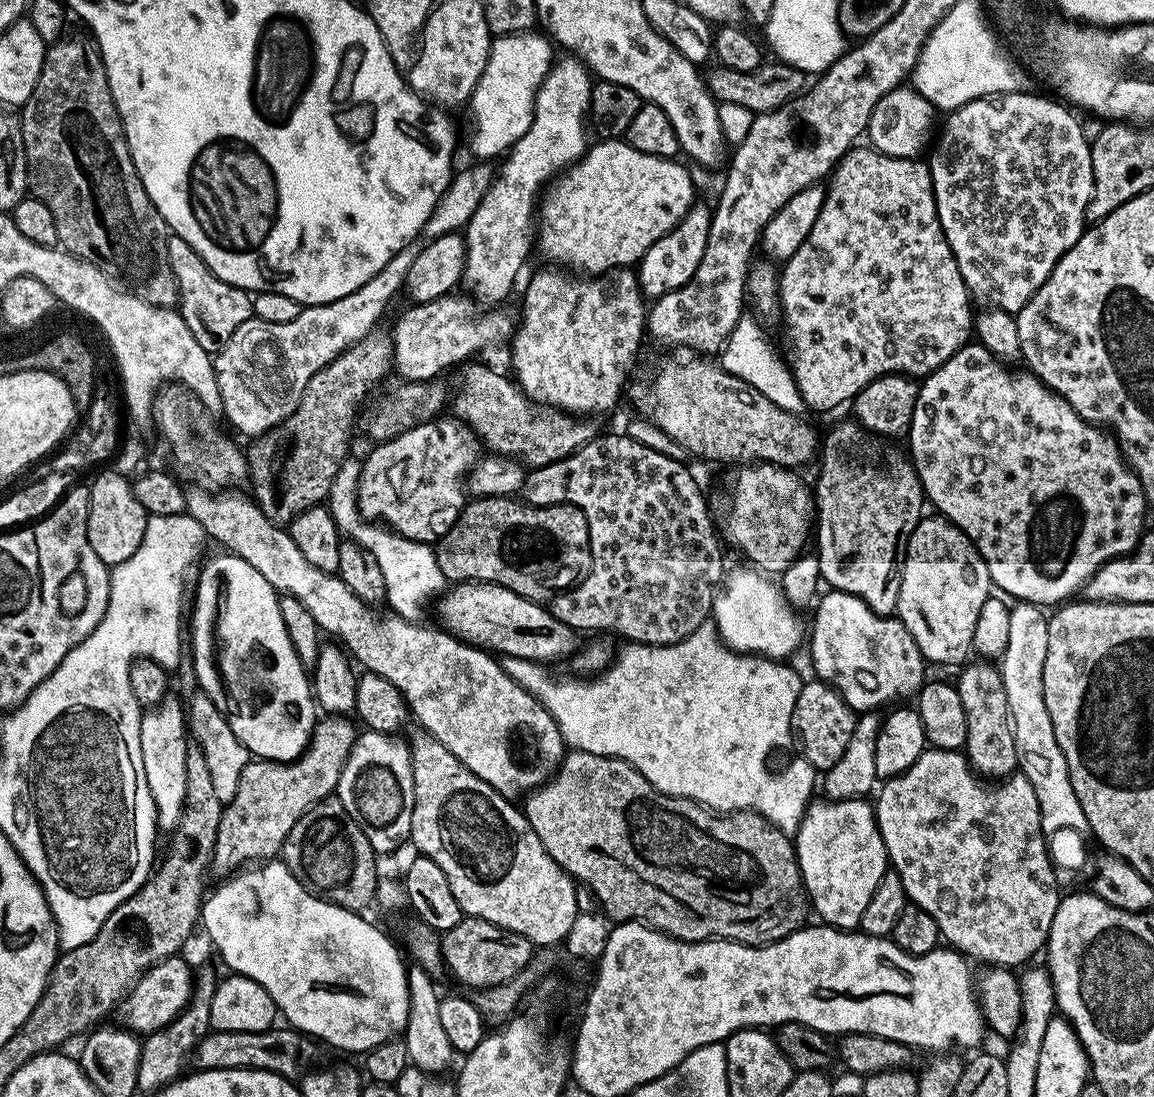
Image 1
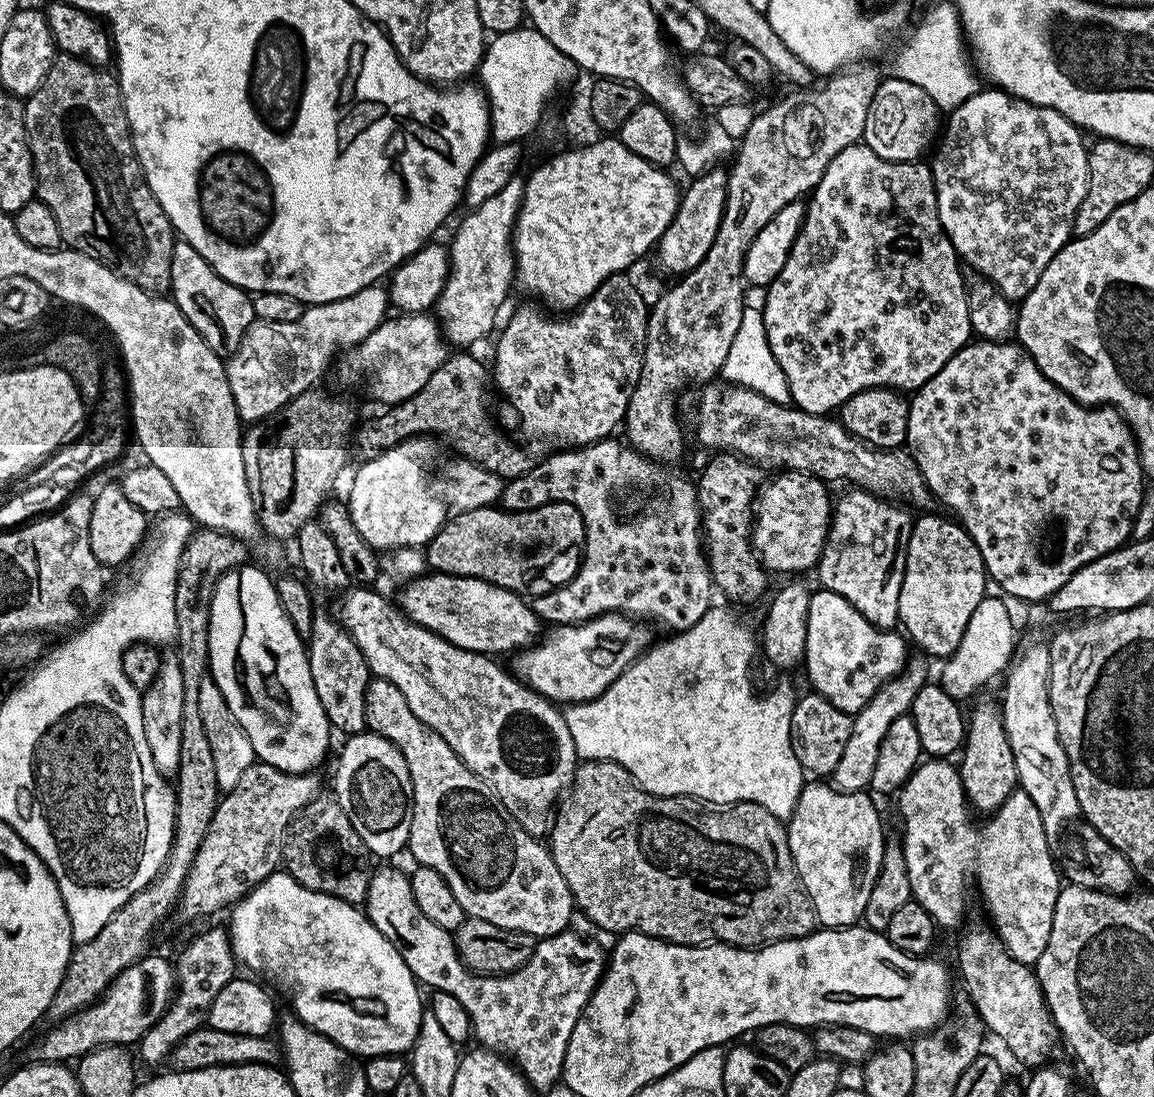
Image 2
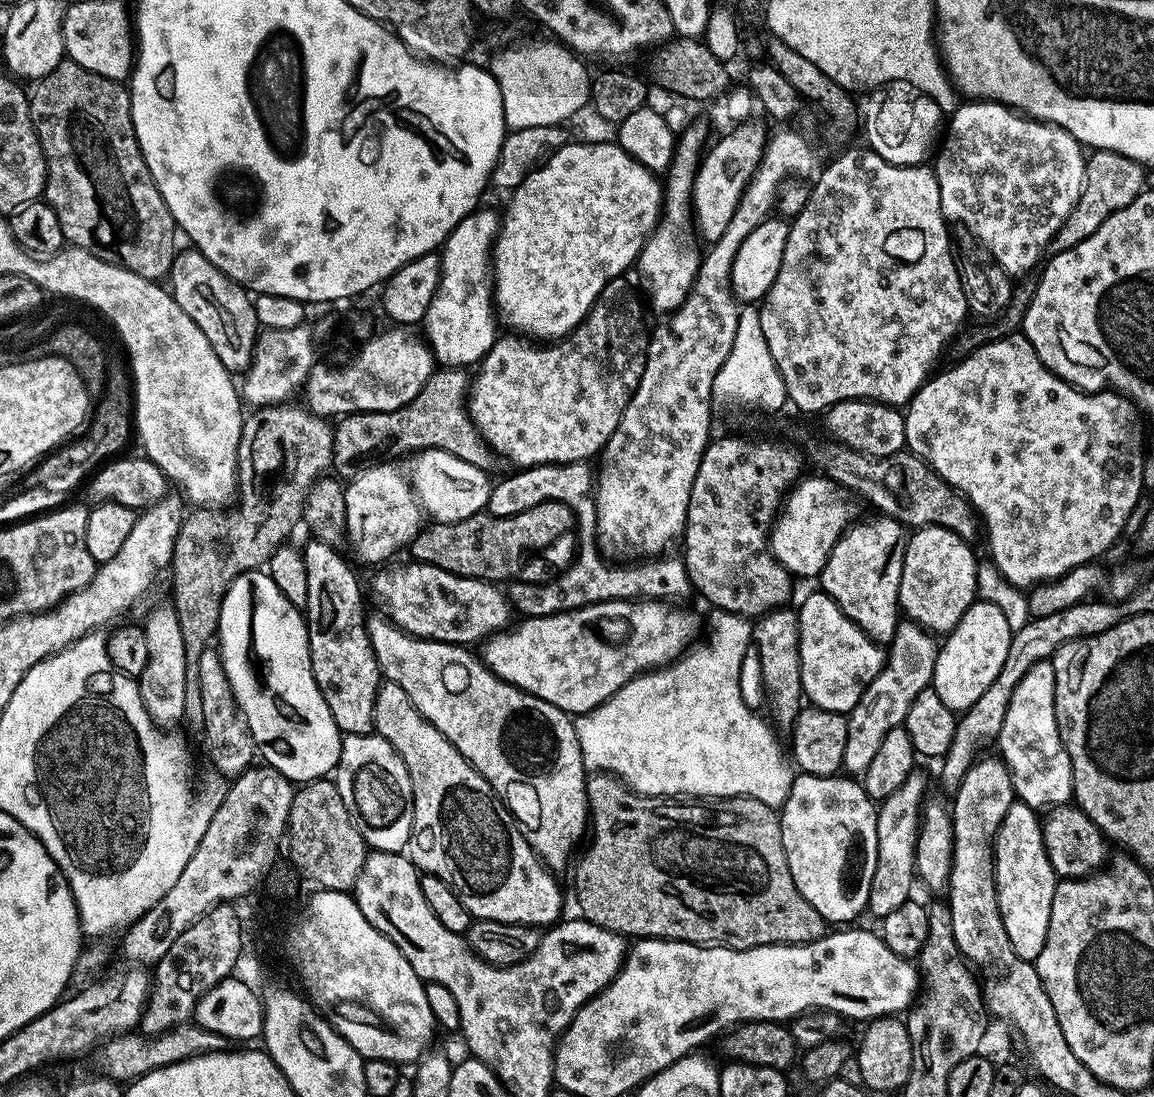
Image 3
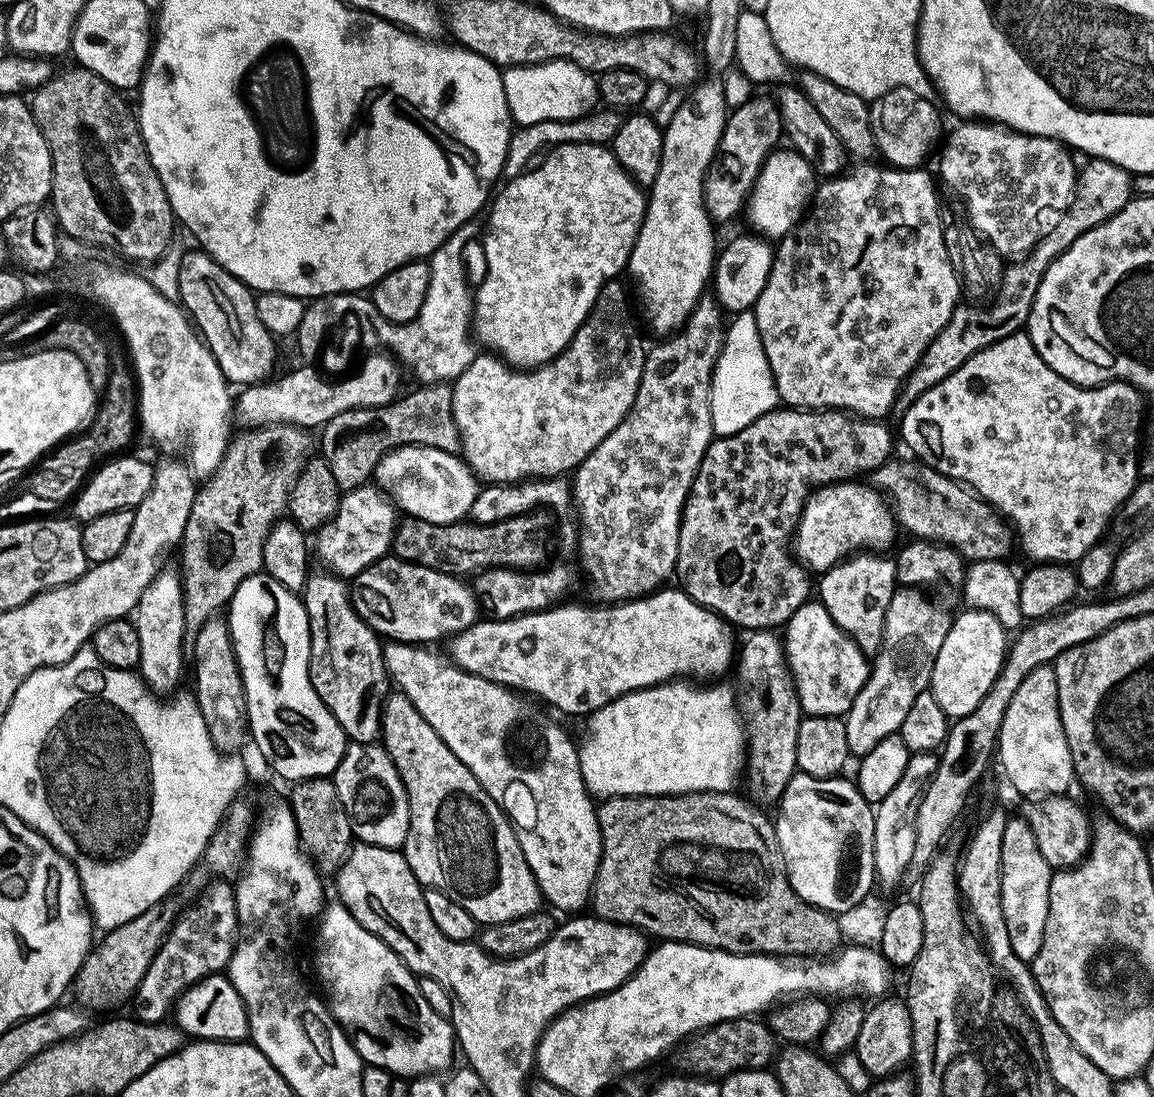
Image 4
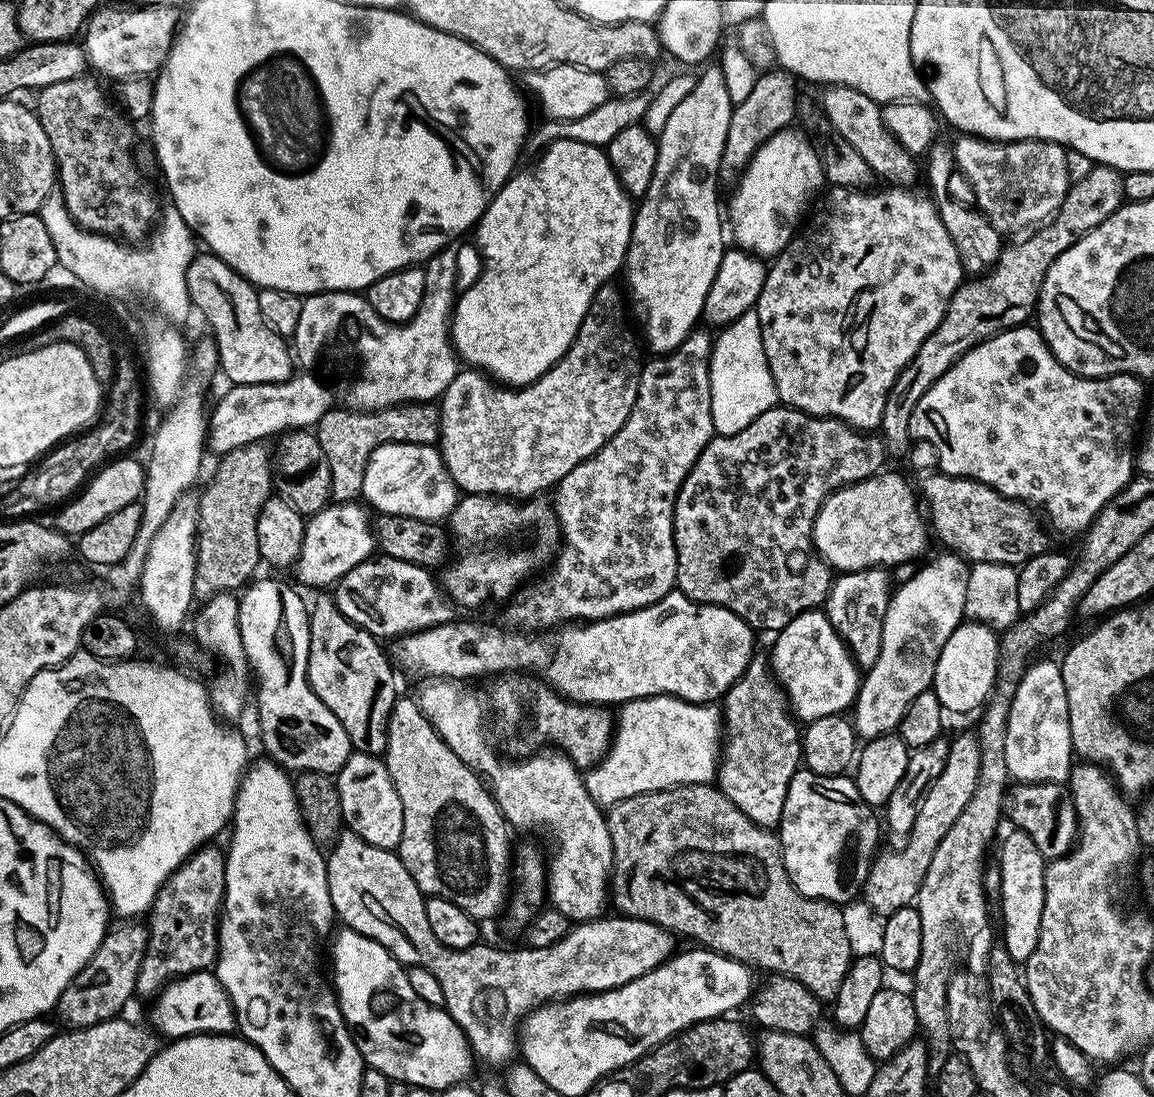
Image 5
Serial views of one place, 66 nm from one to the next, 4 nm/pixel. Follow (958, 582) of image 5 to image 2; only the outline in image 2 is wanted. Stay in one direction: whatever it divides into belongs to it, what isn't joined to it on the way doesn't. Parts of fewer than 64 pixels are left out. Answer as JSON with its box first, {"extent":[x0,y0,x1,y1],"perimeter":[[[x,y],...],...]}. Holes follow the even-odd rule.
{"extent":[830,657,929,792],"perimeter":[[[911,657],[904,671],[899,672],[893,680],[885,682],[874,694],[874,698],[870,698],[870,702],[866,702],[866,706],[862,706],[862,710],[852,716],[852,733],[846,742],[846,751],[842,753],[842,762],[838,762],[830,777],[831,783],[840,791],[863,792],[871,785],[874,762],[878,758],[878,746],[882,746],[882,737],[886,730],[890,730],[894,718],[909,715],[914,694],[918,694],[918,690],[929,679],[927,659],[919,657]]]}

